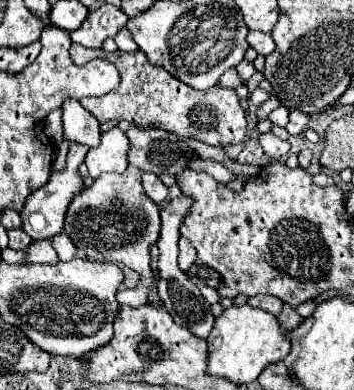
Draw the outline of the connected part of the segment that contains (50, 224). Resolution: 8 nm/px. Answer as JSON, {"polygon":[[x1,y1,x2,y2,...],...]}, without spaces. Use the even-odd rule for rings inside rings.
{"polygon":[[71,143,71,145,69,145,69,153,67,153,67,161,65,161,65,169,53,171,53,173,51,173,51,179,47,181,47,185,43,185,41,189,37,189,37,191,29,197,29,201,25,203,25,209,23,209,23,213,21,213,21,217,23,217,23,231,25,231,31,239,35,239,35,241,37,241,37,239,49,239,49,237,53,237,53,235,57,235,57,233,63,231,63,225,65,225,65,209,69,209,69,201,71,201,77,193,81,193,81,189,85,189,83,177,79,175,79,165,83,163,87,151,89,151,89,147],[35,217,39,217,39,221,41,221,39,227,33,225]]}

